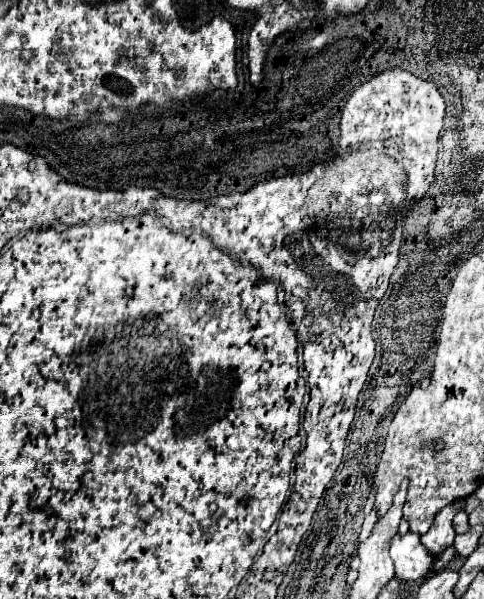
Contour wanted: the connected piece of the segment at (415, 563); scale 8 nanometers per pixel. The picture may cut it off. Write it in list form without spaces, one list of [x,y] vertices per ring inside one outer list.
[[[408,532],[406,536],[394,536],[390,544],[390,558],[396,566],[396,578],[402,582],[416,582],[426,578],[432,572],[434,562],[438,560],[434,554],[430,554],[418,534]]]

